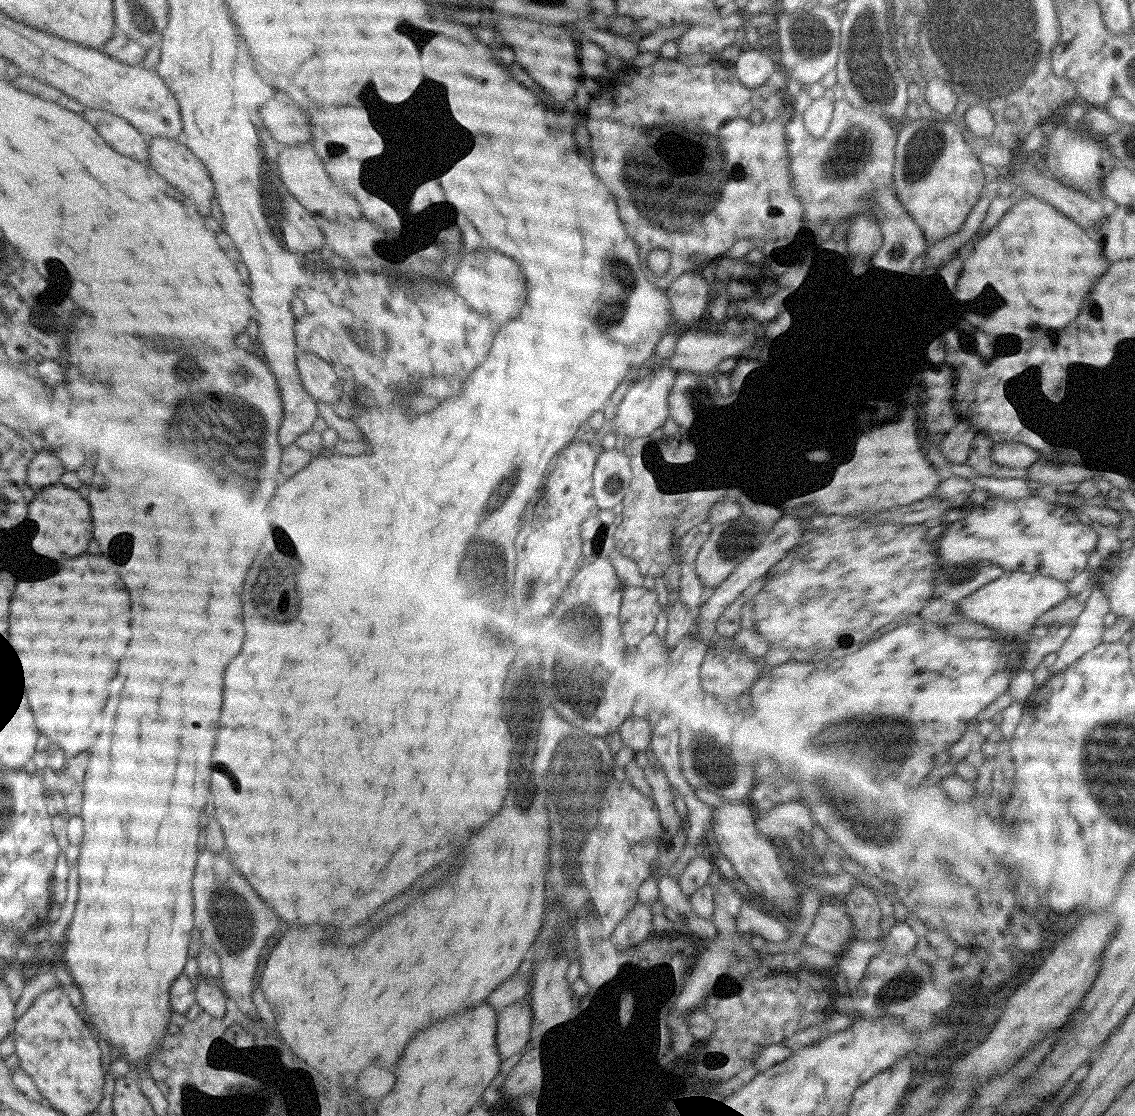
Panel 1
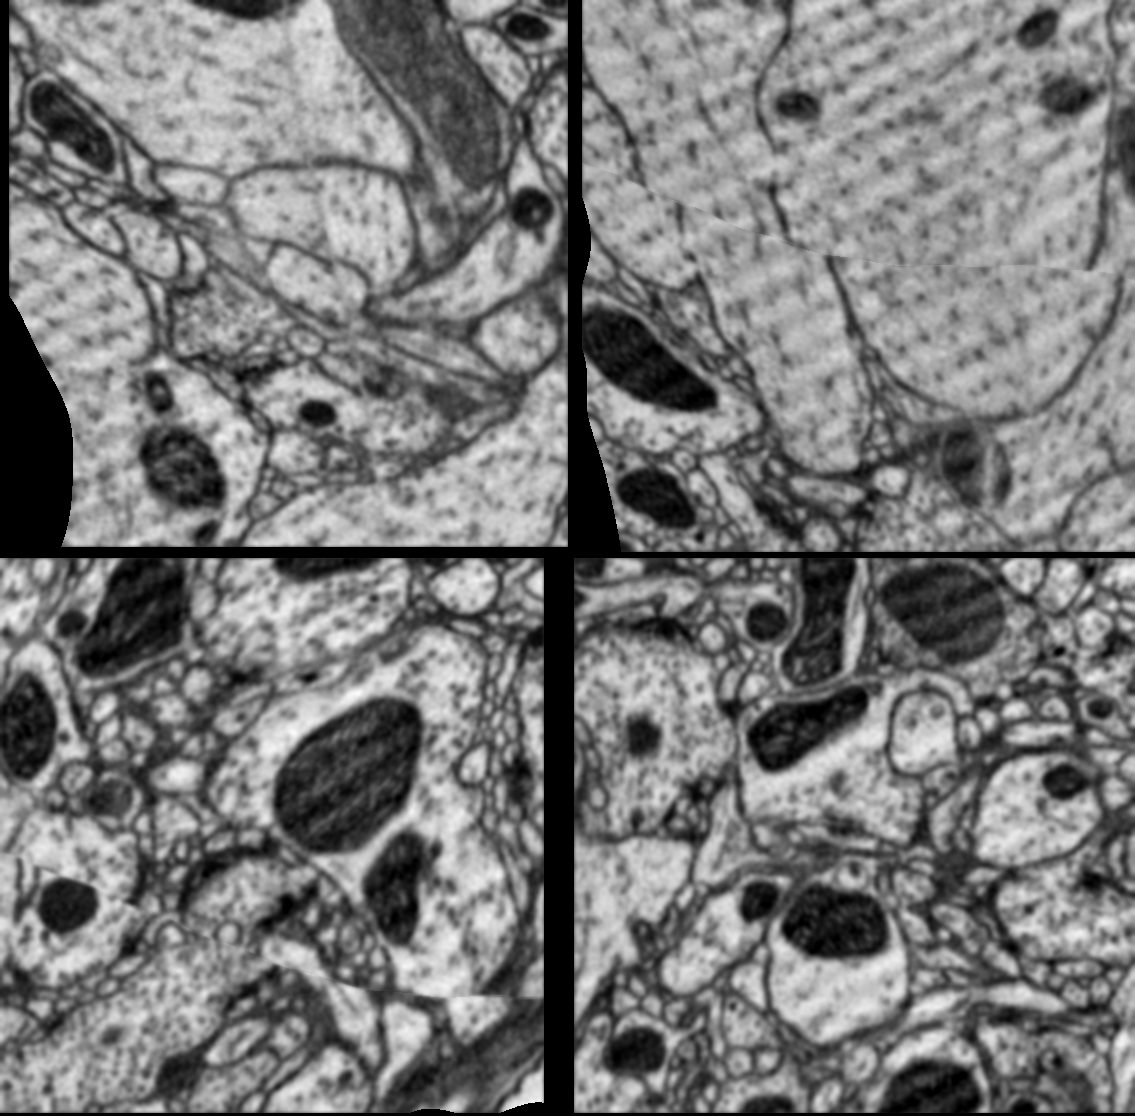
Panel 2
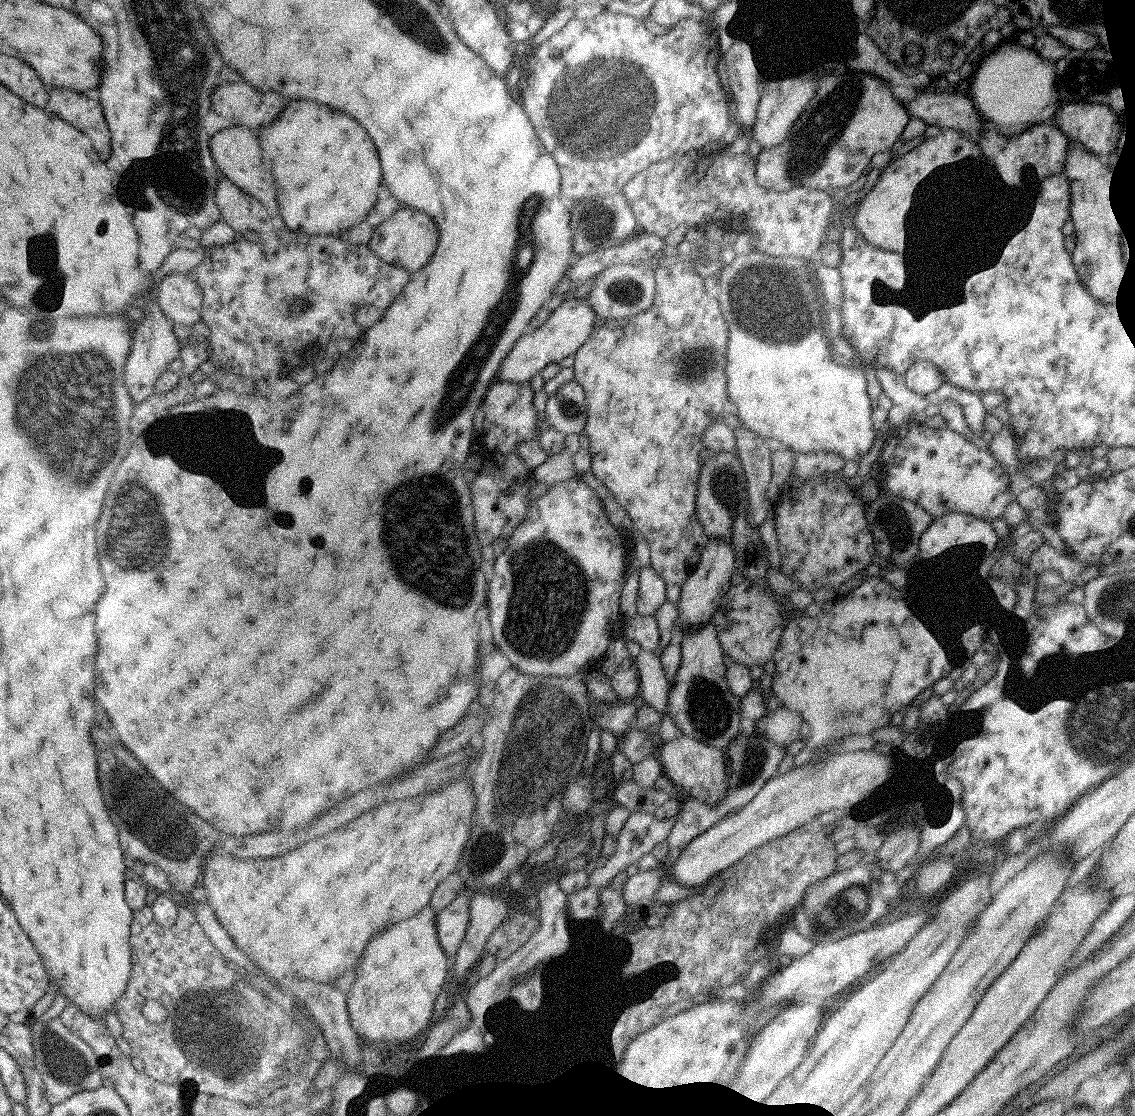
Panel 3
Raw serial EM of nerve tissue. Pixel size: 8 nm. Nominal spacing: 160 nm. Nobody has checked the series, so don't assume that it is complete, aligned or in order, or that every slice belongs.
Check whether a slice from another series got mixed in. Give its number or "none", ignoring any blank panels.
none

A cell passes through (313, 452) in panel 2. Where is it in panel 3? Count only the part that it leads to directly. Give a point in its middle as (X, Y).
(180, 299)

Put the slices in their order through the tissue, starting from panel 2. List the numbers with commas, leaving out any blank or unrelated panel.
2, 1, 3

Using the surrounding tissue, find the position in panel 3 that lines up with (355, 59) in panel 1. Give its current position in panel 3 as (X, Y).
(296, 44)

